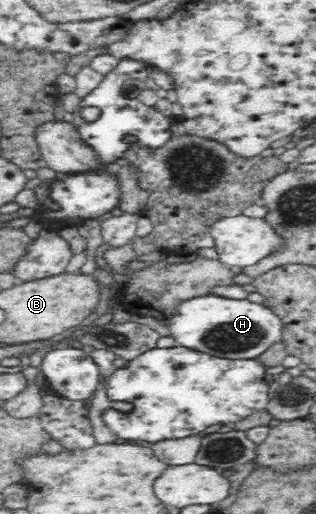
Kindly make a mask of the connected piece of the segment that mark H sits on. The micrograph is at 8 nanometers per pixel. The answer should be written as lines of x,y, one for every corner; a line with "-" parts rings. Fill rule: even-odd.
209,294
182,301
178,306
175,314
165,323
179,346
235,360
259,356
273,344
282,341
282,320
264,304

